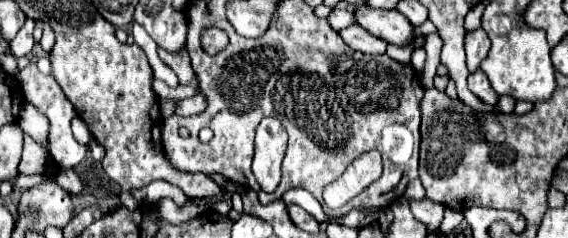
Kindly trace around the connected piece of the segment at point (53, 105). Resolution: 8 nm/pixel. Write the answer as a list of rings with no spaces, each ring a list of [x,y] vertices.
[[[29,64],[27,68],[23,68],[19,74],[17,74],[17,80],[21,84],[21,90],[23,90],[23,96],[27,102],[31,102],[33,106],[37,106],[51,122],[51,130],[49,130],[49,154],[51,158],[61,166],[61,168],[75,168],[79,162],[85,160],[87,156],[87,146],[85,144],[79,144],[75,138],[73,138],[73,132],[71,132],[71,120],[75,116],[75,110],[73,110],[73,104],[65,98],[61,86],[57,84],[57,80],[53,76],[45,76],[37,70],[35,64]]]

